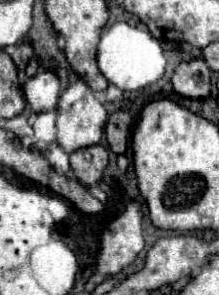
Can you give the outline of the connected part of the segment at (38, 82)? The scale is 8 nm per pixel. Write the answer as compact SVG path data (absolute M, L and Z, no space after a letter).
M41 71L27 79L27 83L23 85L23 93L35 113L51 111L57 107L61 93L59 77L53 71Z

